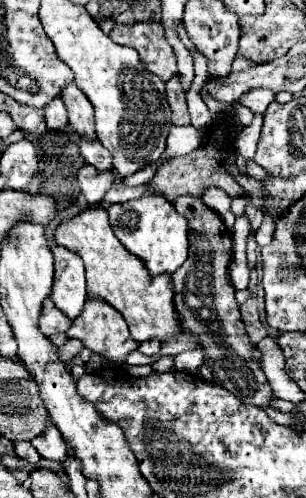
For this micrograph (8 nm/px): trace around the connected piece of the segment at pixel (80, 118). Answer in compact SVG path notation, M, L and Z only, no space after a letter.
M74 81L64 87L64 93L60 93L60 99L66 105L69 125L74 131L84 135L86 139L96 139L94 109L84 93L80 93L80 89L74 85Z

